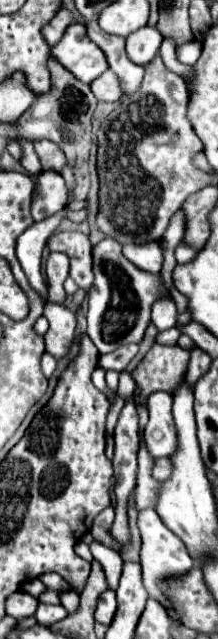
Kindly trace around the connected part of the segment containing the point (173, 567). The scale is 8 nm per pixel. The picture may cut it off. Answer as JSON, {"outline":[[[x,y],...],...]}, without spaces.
{"outline":[[[145,509],[145,511],[139,511],[139,519],[137,519],[137,527],[141,531],[141,569],[143,569],[143,585],[149,593],[149,597],[157,599],[161,605],[169,607],[171,609],[171,615],[177,617],[173,605],[169,603],[169,599],[159,591],[157,587],[157,577],[159,575],[181,575],[181,573],[187,573],[193,569],[193,561],[191,557],[185,553],[185,545],[181,545],[179,537],[175,533],[171,533],[165,523],[161,521],[161,517],[157,515],[155,509]]]}

